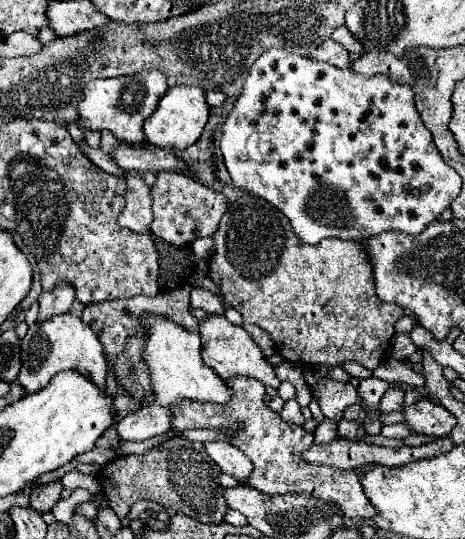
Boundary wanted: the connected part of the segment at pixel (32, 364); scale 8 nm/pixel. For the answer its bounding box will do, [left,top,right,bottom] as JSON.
[17,312,105,392]

